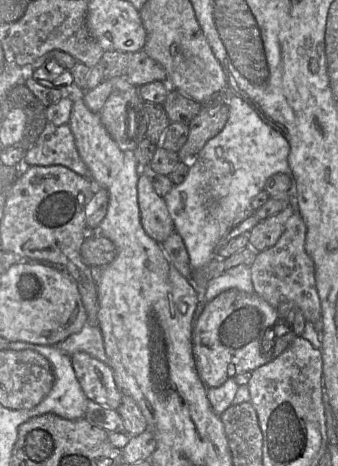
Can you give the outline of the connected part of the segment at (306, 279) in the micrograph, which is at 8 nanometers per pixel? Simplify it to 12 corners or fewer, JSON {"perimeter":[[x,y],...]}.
{"perimeter":[[295,213],[250,266],[254,293],[321,320],[307,228]]}

